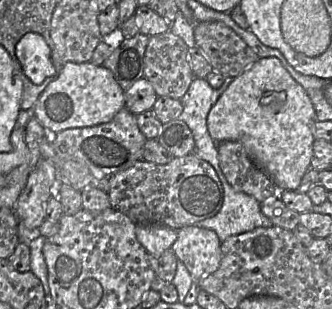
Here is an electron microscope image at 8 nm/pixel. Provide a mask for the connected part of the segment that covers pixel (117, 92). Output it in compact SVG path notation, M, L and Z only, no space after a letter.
M67 62L41 93L33 108L33 115L46 132L59 133L71 128L108 123L123 107L125 91L108 68L92 62Z

